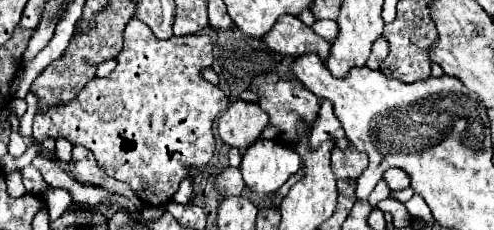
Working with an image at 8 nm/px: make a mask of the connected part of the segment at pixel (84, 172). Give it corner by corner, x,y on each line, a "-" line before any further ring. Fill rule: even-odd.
75,145
73,147
73,157
69,161
69,169
71,169
71,175
75,181
83,183
83,185
97,185
97,187
103,187
103,189
109,189
109,191
115,191
119,195
125,195
129,197
139,209
143,209
143,203
139,199
135,199
137,195
129,189
127,183
121,183
113,177
109,177
95,161
93,153
81,145

